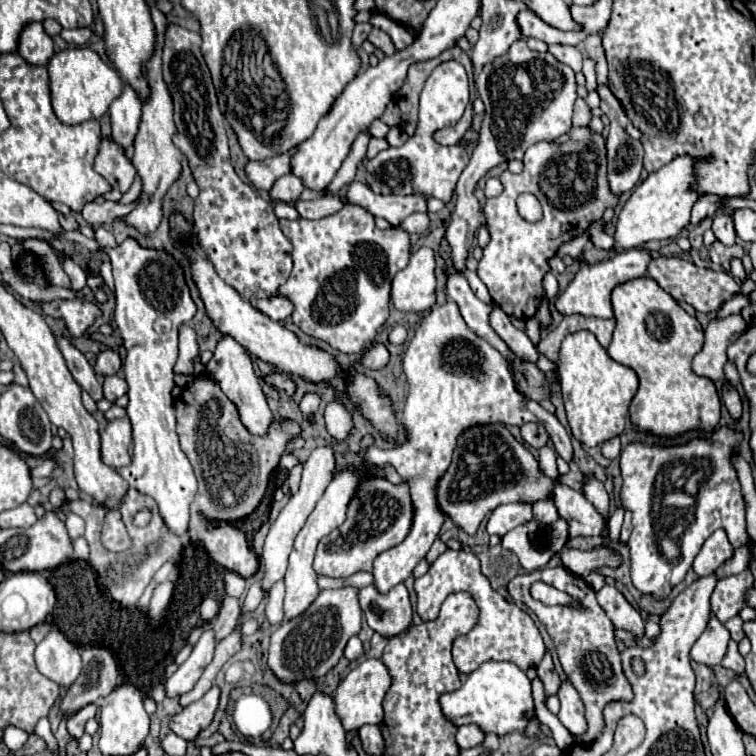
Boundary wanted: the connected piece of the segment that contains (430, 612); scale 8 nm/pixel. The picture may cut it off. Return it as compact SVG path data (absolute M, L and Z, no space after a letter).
M465 550L443 552L429 566L427 574L415 580L415 592L417 592L417 614L421 616L421 620L435 620L443 600L455 592L469 592L473 602L481 610L481 616L477 624L471 628L471 632L455 638L453 642L453 662L461 674L469 674L487 660L509 660L517 664L523 672L527 672L533 666L539 666L539 662L543 660L545 644L535 622L527 612L517 608L513 602L507 602L501 594L497 594L491 588L487 576L481 574L479 558L473 552Z

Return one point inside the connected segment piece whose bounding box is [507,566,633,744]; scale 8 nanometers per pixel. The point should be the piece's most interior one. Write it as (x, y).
(584, 640)

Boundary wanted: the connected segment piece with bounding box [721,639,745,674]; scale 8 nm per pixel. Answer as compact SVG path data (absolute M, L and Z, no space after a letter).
M731 639L728 644L725 658L721 665L727 669L732 669L736 674L741 674L743 668L743 656L739 656L738 643Z

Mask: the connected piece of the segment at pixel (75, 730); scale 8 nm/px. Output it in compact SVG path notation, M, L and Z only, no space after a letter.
M85 706L83 710L79 710L79 714L73 714L71 718L67 718L67 730L69 730L71 738L79 740L83 736L83 726L89 718L95 718L95 710L97 710L97 706Z

